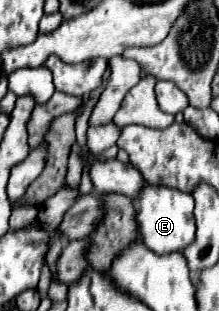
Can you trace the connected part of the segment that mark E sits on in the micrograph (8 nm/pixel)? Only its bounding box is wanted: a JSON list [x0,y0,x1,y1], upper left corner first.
[134,186,196,254]

